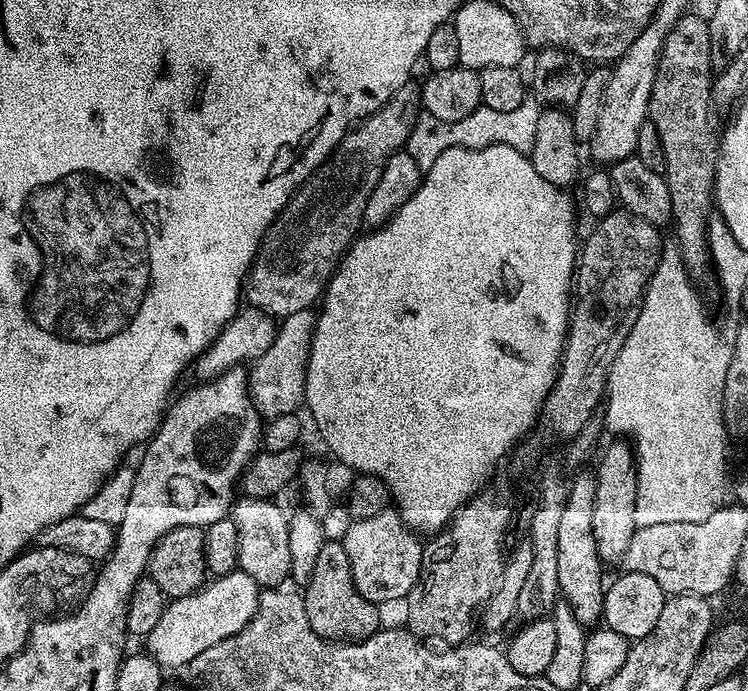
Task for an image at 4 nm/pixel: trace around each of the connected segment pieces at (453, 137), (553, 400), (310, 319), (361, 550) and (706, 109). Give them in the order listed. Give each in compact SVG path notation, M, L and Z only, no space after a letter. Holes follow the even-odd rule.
M526 96L517 110L499 112L486 107L478 107L474 114L449 124L434 123L431 116L424 114L416 121L406 145L408 151L418 162L421 170L434 166L434 161L442 154L442 150L451 148L485 148L495 144L508 145L519 153L531 153L534 144L534 133L537 130L537 120L541 114L539 101L535 97Z
M625 210L601 217L580 248L574 305L556 384L545 400L545 419L564 436L581 435L606 394L608 372L640 313L644 292L662 255L659 229Z
M312 308L298 310L298 314L283 317L279 321L274 342L270 342L270 350L266 350L266 354L259 356L251 365L252 400L265 421L278 418L282 414L299 413L305 407L306 366L315 329L316 312Z
M389 506L374 518L352 520L342 535L354 586L371 604L385 606L391 600L403 601L418 582L424 544L421 537L405 524L395 507ZM420 539L420 540L419 540Z
M684 15L670 34L666 34L648 103L648 119L654 130L658 130L658 138L662 138L662 175L669 186L671 223L676 226L674 244L684 267L689 273L697 274L710 264L708 222L714 208L712 186L716 177L718 136L715 131L712 133L714 69L710 54L710 30L703 15L692 15Z

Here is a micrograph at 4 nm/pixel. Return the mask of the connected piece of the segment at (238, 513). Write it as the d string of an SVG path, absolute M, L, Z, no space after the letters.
M241 495L233 501L230 518L235 522L235 528L239 534L239 562L237 567L250 574L262 588L277 587L283 579L286 580L292 571L290 566L290 538L289 526L291 524L288 514L276 504L277 501L256 499L253 496Z

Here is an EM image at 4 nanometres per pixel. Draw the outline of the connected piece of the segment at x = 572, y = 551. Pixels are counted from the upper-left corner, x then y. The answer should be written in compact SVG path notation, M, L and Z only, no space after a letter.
M591 471L580 472L568 484L568 500L562 506L558 529L558 586L560 595L574 610L574 618L585 626L601 623L604 614L606 580L600 577L602 562L594 542L594 490L596 478Z

